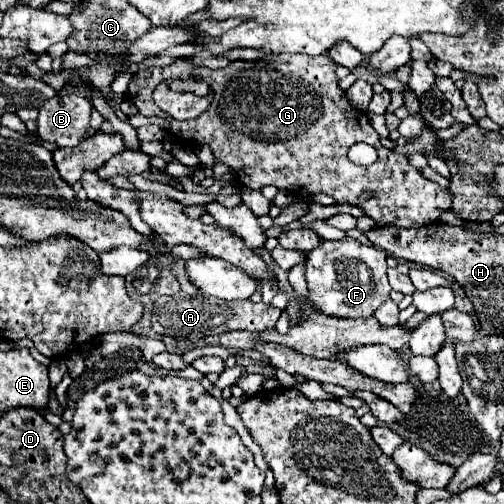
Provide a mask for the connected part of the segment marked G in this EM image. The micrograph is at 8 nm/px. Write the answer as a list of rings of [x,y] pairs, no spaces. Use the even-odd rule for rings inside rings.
[[[268,55],[258,61],[234,61],[226,65],[226,69],[196,69],[196,75],[208,79],[208,85],[214,93],[208,109],[190,121],[170,119],[170,135],[176,141],[184,141],[190,145],[210,145],[216,163],[228,165],[242,187],[262,189],[264,185],[274,185],[288,195],[298,195],[296,199],[304,199],[306,195],[324,193],[334,197],[338,203],[358,205],[358,197],[362,191],[376,193],[374,199],[362,203],[362,211],[376,225],[396,225],[396,227],[420,227],[438,223],[440,215],[452,207],[450,189],[442,189],[440,185],[422,177],[422,173],[408,163],[408,157],[396,155],[390,149],[380,145],[378,133],[372,129],[368,115],[354,109],[346,99],[344,91],[338,87],[336,65],[326,57],[308,57],[308,55]],[[354,143],[368,143],[378,151],[378,163],[370,167],[360,167],[348,161],[346,153]]]

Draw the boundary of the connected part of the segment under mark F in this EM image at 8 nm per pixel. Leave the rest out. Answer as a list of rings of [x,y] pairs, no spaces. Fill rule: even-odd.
[[[354,239],[322,241],[308,253],[306,259],[308,299],[318,311],[332,317],[370,317],[390,297],[386,277],[386,253],[372,245],[362,245]],[[338,265],[338,271],[336,271]]]

